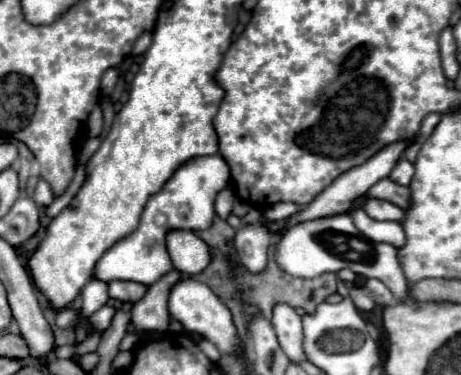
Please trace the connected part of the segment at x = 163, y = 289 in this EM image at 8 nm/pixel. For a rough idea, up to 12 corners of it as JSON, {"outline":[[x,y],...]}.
{"outline":[[171,271],[133,305],[133,325],[167,333],[169,289],[179,281]]}

